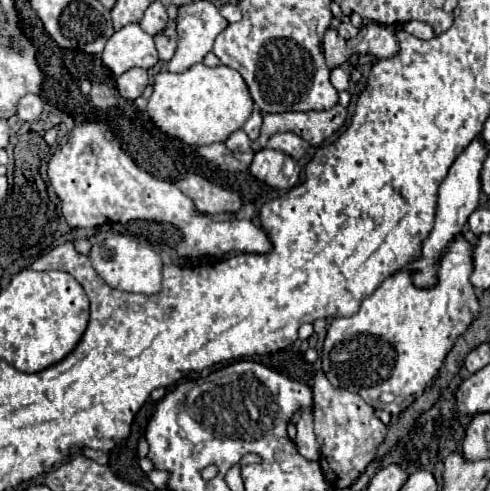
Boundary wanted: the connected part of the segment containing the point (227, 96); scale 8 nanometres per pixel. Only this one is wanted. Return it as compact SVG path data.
M198 63L184 73L160 71L154 77L154 91L146 107L150 119L162 133L190 145L212 145L226 141L244 125L252 109L254 101L248 85L236 69L226 65L206 67L204 63Z

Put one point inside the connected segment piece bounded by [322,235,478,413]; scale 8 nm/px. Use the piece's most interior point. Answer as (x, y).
(389, 351)

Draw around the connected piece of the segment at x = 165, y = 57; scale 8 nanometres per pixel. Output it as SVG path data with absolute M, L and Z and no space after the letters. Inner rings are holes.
M158 33L158 35L154 35L154 41L156 41L158 57L160 57L162 61L170 61L172 55L174 55L174 51L176 51L176 39L170 39L170 37Z

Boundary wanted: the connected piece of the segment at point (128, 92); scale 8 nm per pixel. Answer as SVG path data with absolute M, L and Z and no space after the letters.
M138 67L126 71L124 75L120 75L120 77L116 79L116 89L118 89L118 93L120 93L124 99L132 99L132 101L142 95L142 91L144 91L146 85L148 85L148 73L146 73L144 69L138 69Z

